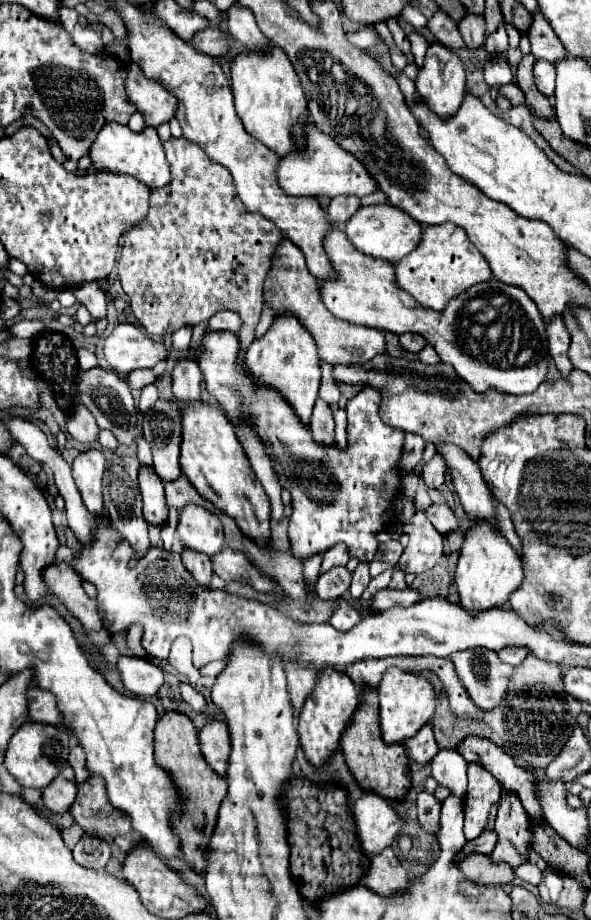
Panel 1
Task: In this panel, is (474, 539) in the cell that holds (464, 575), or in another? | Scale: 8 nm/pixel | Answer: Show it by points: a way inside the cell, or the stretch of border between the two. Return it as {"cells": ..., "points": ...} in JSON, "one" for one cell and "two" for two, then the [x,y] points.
{"cells":"one","points":[[471,573]]}

